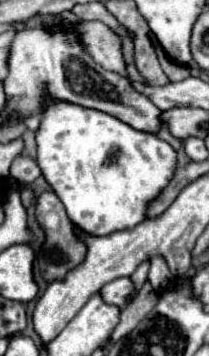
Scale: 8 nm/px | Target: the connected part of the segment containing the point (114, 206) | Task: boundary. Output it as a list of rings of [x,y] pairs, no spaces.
[[[48,99],[40,111],[40,127],[34,131],[38,145],[36,161],[46,181],[64,203],[68,217],[90,235],[110,235],[114,231],[134,229],[138,223],[142,223],[146,199],[154,199],[154,195],[158,195],[158,191],[170,183],[170,175],[174,175],[176,151],[158,135],[136,131],[120,119],[98,109]]]

